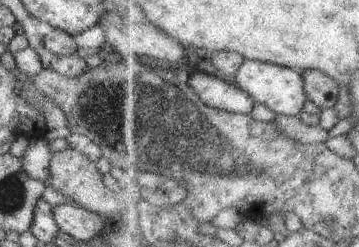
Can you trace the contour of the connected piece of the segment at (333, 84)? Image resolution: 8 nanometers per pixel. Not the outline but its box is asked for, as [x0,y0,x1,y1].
[302,69,342,110]

